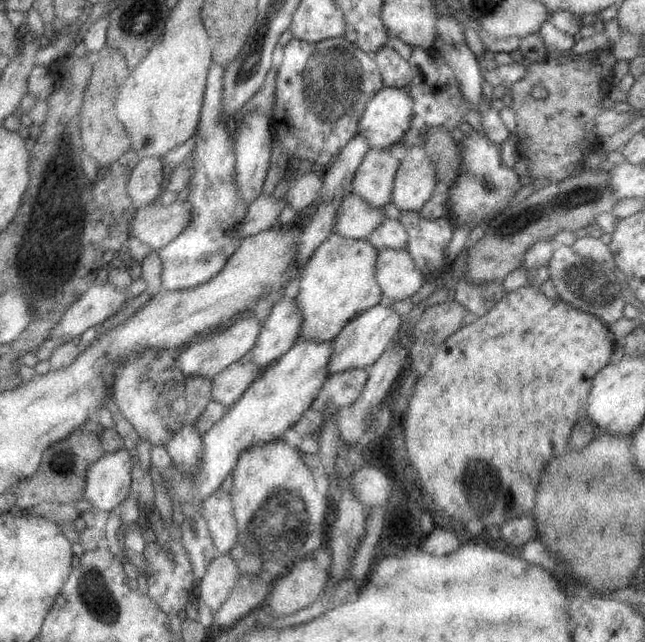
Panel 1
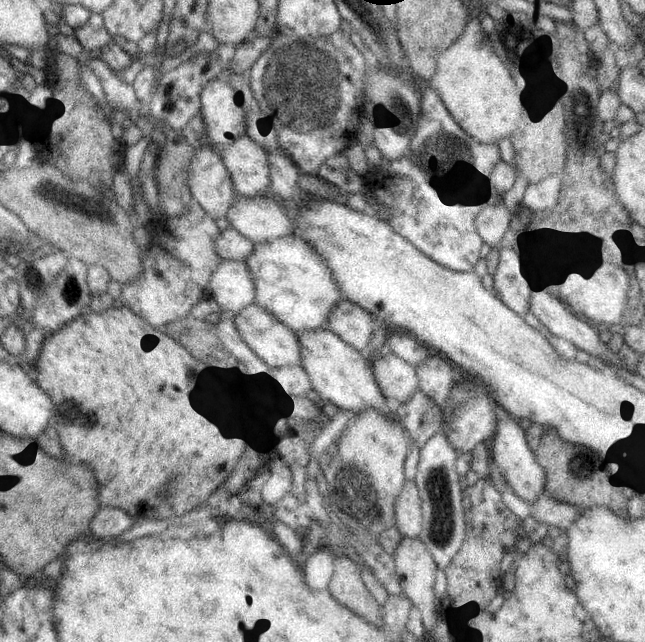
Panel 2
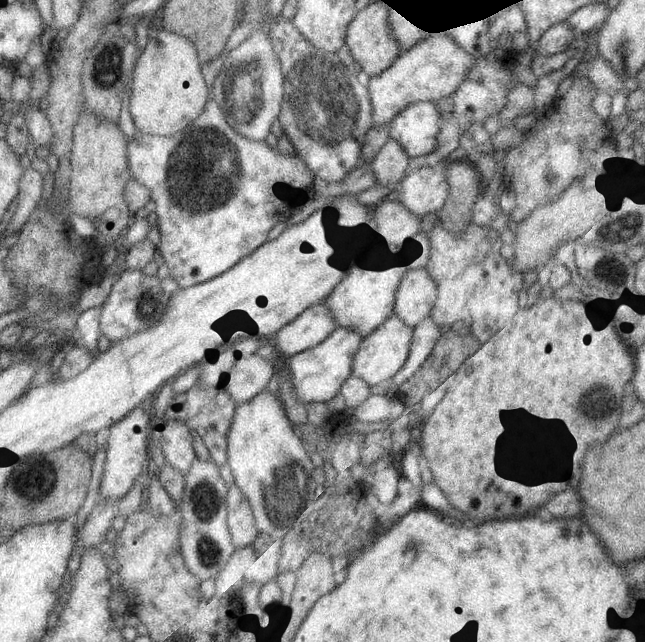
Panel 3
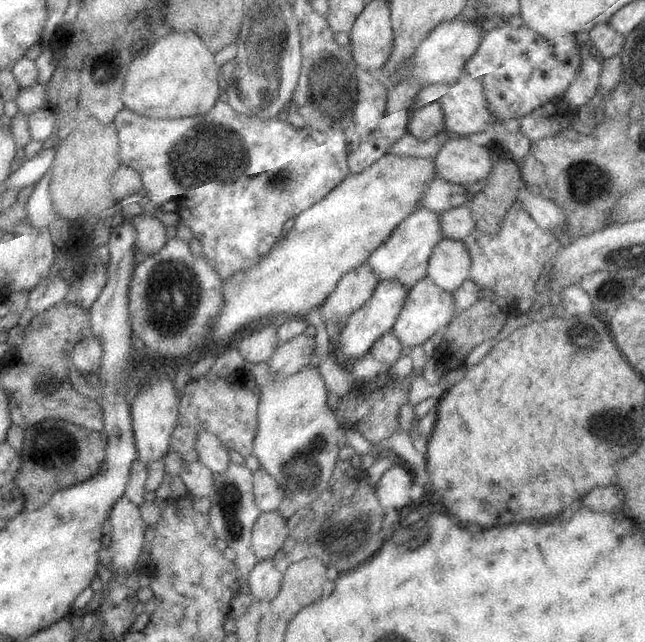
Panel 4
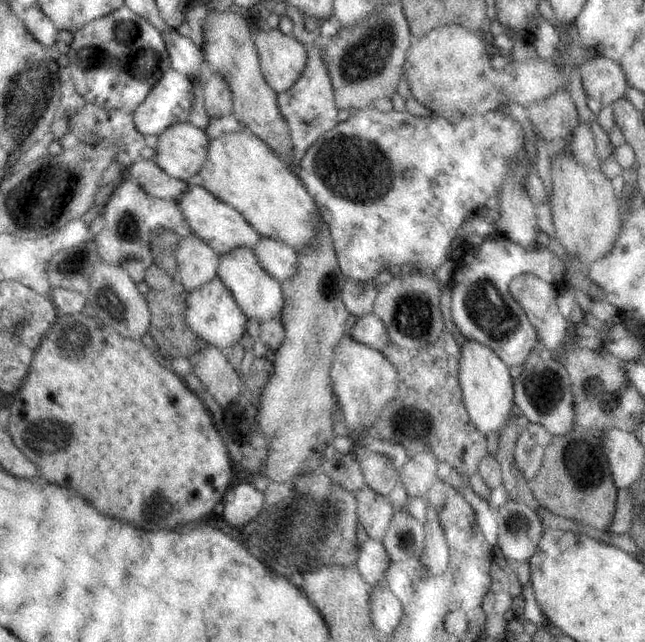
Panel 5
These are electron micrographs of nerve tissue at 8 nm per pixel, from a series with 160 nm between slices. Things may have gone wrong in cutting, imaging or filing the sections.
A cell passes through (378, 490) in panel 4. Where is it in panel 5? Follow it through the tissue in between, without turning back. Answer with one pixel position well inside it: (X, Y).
(248, 501)

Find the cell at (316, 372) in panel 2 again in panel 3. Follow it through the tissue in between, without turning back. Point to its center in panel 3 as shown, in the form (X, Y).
(316, 374)

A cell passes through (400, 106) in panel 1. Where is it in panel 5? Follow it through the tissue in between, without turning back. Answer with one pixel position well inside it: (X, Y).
(168, 103)

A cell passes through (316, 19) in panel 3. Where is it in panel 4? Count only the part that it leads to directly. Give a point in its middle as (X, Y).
(344, 6)

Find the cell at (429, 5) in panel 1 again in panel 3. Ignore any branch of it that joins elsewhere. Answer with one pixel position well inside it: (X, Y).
(371, 46)

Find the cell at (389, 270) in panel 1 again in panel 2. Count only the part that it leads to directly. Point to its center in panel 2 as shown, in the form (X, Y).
(231, 288)

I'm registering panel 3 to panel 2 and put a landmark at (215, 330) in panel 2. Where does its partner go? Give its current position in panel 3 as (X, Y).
(422, 351)

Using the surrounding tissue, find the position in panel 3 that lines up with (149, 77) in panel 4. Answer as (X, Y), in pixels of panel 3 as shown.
(146, 88)

